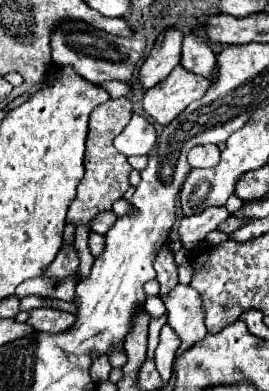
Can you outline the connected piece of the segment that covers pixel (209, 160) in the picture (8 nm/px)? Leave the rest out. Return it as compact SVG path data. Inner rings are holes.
M205 144L205 146L195 146L191 148L191 154L187 154L187 160L191 168L209 168L219 162L219 148L217 144Z

